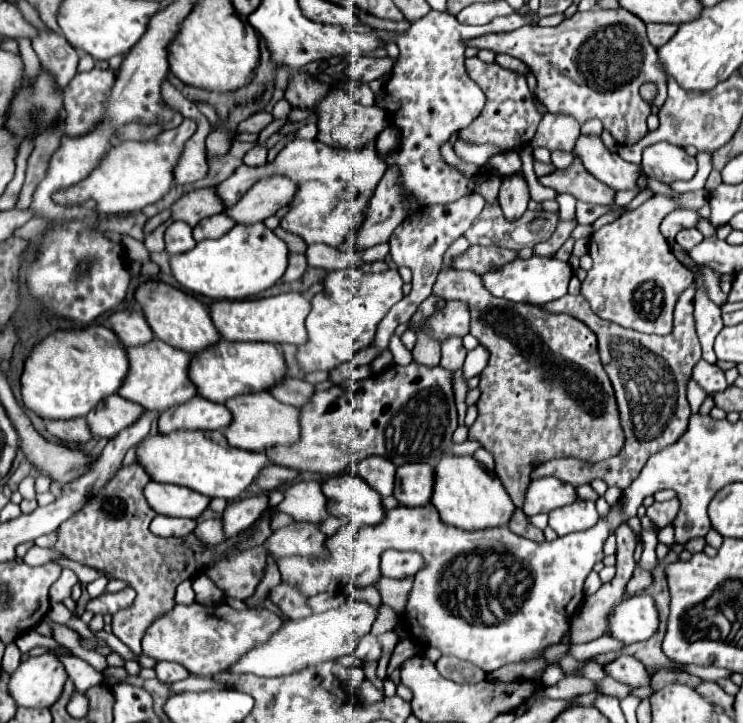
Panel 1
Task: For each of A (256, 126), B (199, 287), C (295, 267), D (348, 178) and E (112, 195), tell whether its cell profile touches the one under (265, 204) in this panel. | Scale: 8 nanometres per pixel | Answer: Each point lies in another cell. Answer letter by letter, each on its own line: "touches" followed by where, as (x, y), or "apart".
A: apart
B: touches (249, 224)
C: apart
D: touches (266, 178)
E: apart

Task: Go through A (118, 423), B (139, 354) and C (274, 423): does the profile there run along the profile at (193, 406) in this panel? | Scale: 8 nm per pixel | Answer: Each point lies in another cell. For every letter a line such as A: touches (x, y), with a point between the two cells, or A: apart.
A: apart
B: touches (177, 404)
C: touches (231, 416)

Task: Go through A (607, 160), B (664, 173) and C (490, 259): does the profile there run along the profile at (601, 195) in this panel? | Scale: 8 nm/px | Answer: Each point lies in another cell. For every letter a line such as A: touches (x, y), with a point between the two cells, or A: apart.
A: touches (594, 176)
B: apart
C: apart

